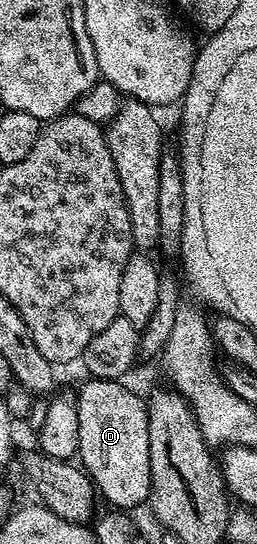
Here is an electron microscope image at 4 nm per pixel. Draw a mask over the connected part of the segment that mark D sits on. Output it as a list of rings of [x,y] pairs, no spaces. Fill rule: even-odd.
[[[89,378],[76,391],[79,412],[79,460],[92,479],[96,493],[109,501],[110,507],[122,512],[133,512],[136,506],[144,507],[149,500],[151,460],[149,459],[149,412],[146,403],[132,394],[120,381],[107,378]]]

